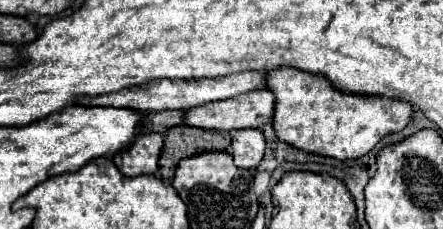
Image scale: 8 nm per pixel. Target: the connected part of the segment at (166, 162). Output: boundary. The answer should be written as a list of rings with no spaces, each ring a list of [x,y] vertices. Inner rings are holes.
[[[174,126],[166,132],[164,150],[160,156],[160,176],[170,180],[174,168],[182,158],[196,156],[203,152],[223,151],[231,145],[229,132],[220,130],[202,130],[192,126]]]

